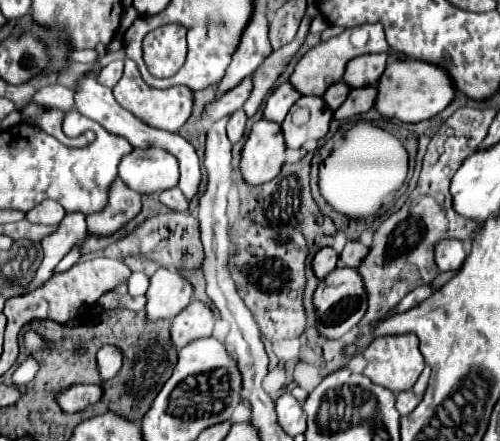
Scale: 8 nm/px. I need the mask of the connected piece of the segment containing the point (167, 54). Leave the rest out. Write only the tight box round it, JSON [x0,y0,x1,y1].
[143,24,186,76]

